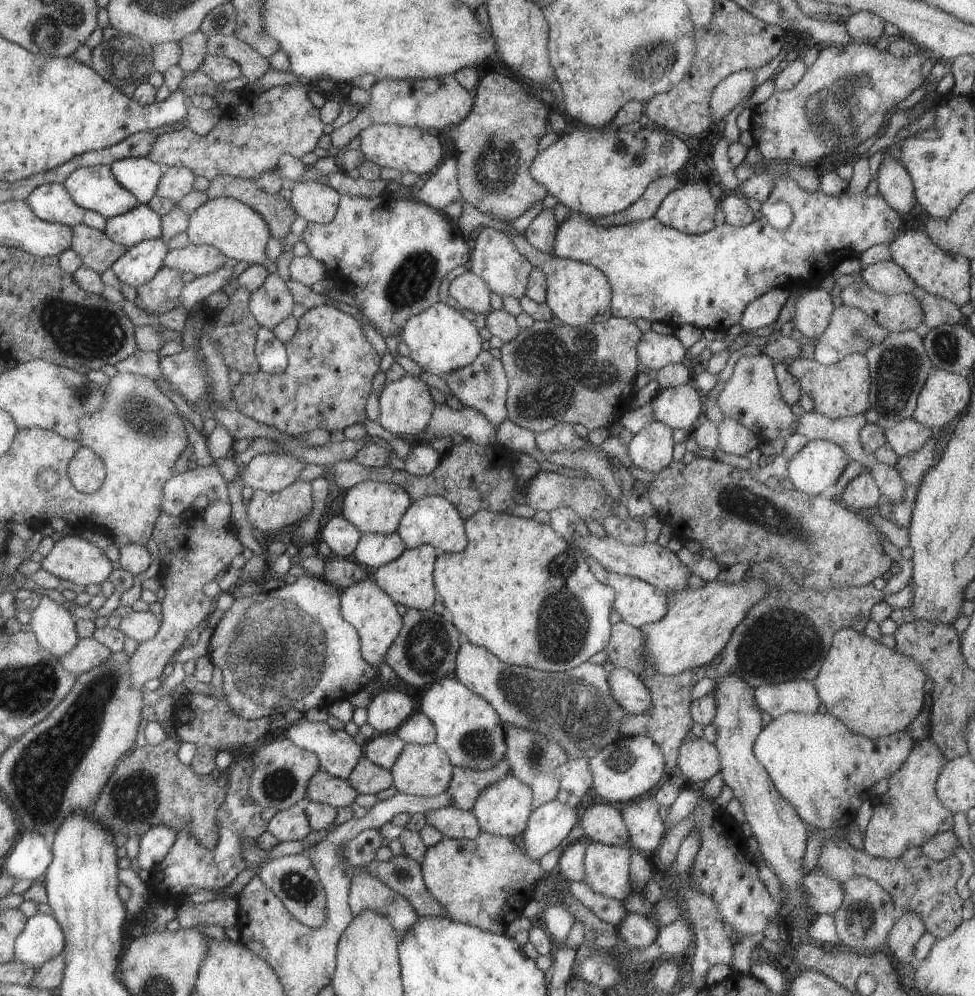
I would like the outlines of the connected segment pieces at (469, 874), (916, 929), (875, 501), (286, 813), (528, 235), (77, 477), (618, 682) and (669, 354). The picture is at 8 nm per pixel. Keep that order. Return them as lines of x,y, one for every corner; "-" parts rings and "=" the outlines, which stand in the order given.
482,831
472,840
442,837
437,844
426,848
420,868
430,894
438,904
441,904
442,908
445,908
449,919
501,935
506,934
510,923
521,916
522,909
530,902
536,890
536,885
541,880
546,881
549,876
549,873
541,870
539,861
525,856
518,840
=
915,912
898,913
887,936
887,950
901,963
908,964
914,959
914,945
924,932
926,931
921,918
=
861,472
843,488
841,500
845,503
846,509
864,513
866,509
875,511
883,499
871,474
=
298,803
277,811
266,824
266,832
273,835
279,843
303,840
311,831
303,806
=
551,209
541,210
525,228
522,236
539,252
551,255
557,226
558,223
555,222
553,211
=
81,447
73,458
69,460
67,466
67,476
74,491
90,494
96,492
103,484
106,471
103,466
99,466
97,454
93,454
86,447
=
614,668
607,673
607,684
613,700
628,714
639,715
651,706
651,694
647,686
633,672
=
647,331
636,345
636,356
641,366
659,371
667,364
681,363
686,349
672,334
664,336

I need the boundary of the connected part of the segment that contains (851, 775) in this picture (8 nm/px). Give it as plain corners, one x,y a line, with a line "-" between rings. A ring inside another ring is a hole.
785,713
772,719
753,744
753,754
765,768
767,777
781,797
796,810
799,819
812,829
846,828
853,822
860,805
871,797
873,785
881,779
889,779
909,756
916,742
905,732
897,732
883,738
869,740
849,731
837,718
828,713

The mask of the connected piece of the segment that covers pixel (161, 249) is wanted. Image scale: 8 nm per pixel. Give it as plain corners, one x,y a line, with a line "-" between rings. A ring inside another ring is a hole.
161,239
145,240
126,249
110,268
121,283
137,289
163,266
167,250
168,246

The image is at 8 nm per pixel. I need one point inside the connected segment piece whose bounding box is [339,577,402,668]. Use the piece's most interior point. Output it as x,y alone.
364,606

